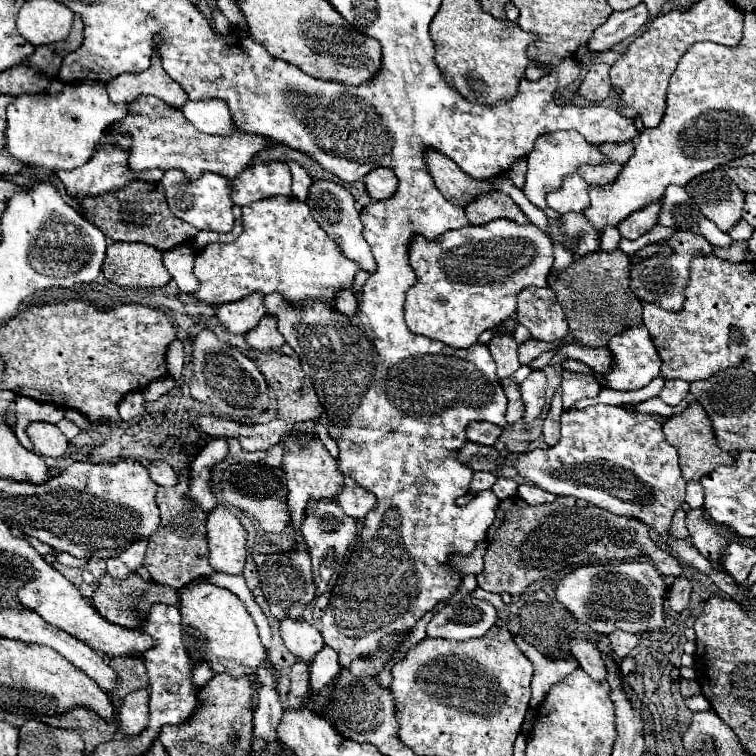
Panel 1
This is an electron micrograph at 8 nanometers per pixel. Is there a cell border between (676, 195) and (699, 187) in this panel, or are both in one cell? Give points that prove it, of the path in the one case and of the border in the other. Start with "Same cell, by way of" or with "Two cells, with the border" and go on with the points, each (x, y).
Two cells, with the border (685, 187), (688, 196), (702, 211), (702, 214), (708, 220), (712, 220), (722, 232), (728, 233)

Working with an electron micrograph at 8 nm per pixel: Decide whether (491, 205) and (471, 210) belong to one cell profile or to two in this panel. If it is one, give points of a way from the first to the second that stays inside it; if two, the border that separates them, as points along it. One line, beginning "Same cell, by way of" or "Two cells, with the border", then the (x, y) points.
Same cell, by way of (481, 208)

